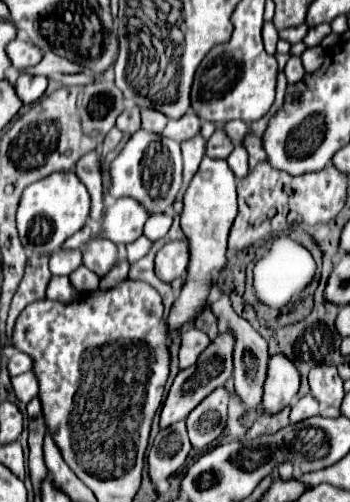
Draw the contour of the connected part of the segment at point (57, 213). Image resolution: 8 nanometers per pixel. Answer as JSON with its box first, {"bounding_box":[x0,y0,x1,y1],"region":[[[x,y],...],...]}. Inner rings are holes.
{"bounding_box":[16,171,90,255],"region":[[[74,171],[50,173],[48,177],[28,185],[22,193],[18,211],[16,211],[16,227],[20,241],[28,253],[50,255],[58,251],[68,237],[82,229],[90,213],[90,195],[86,187],[78,181]]]}

